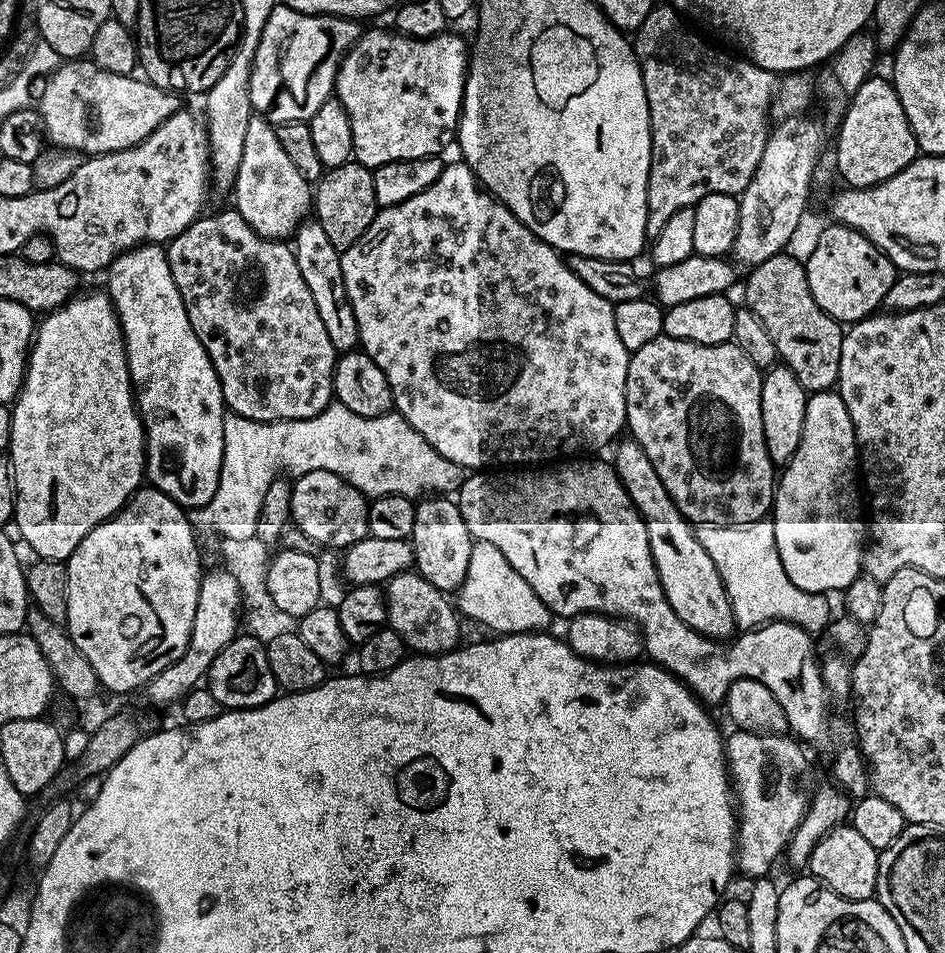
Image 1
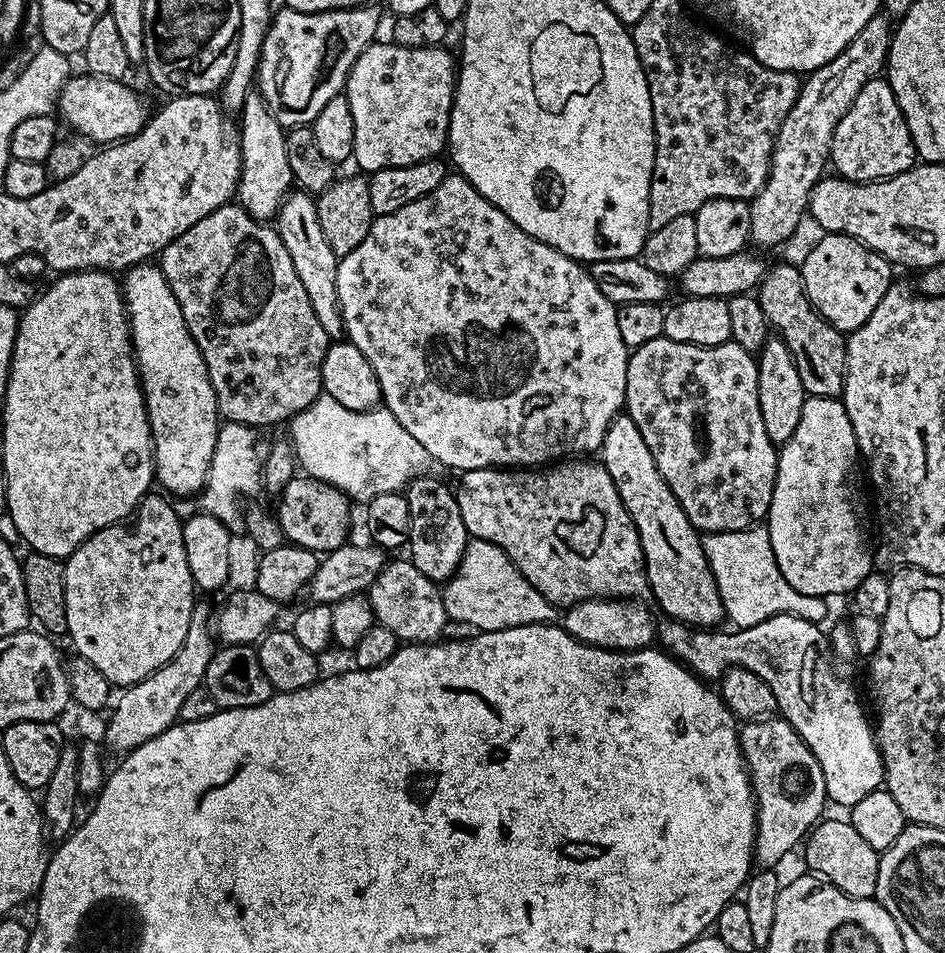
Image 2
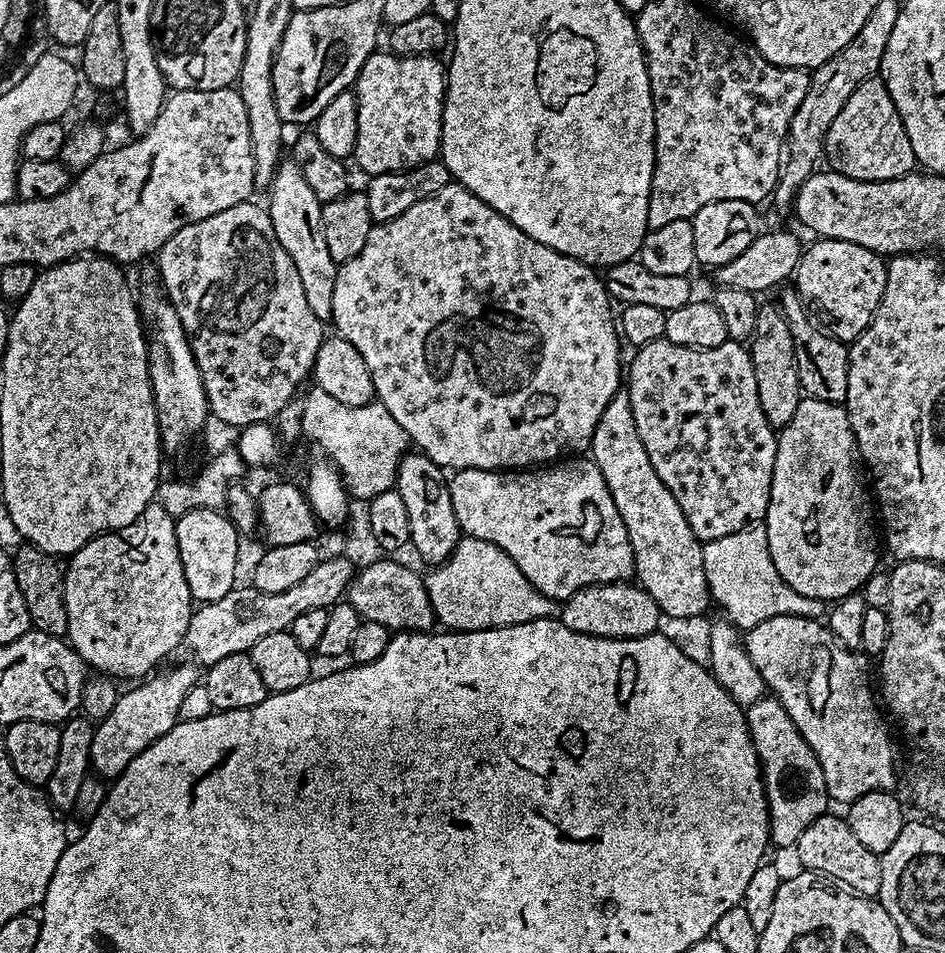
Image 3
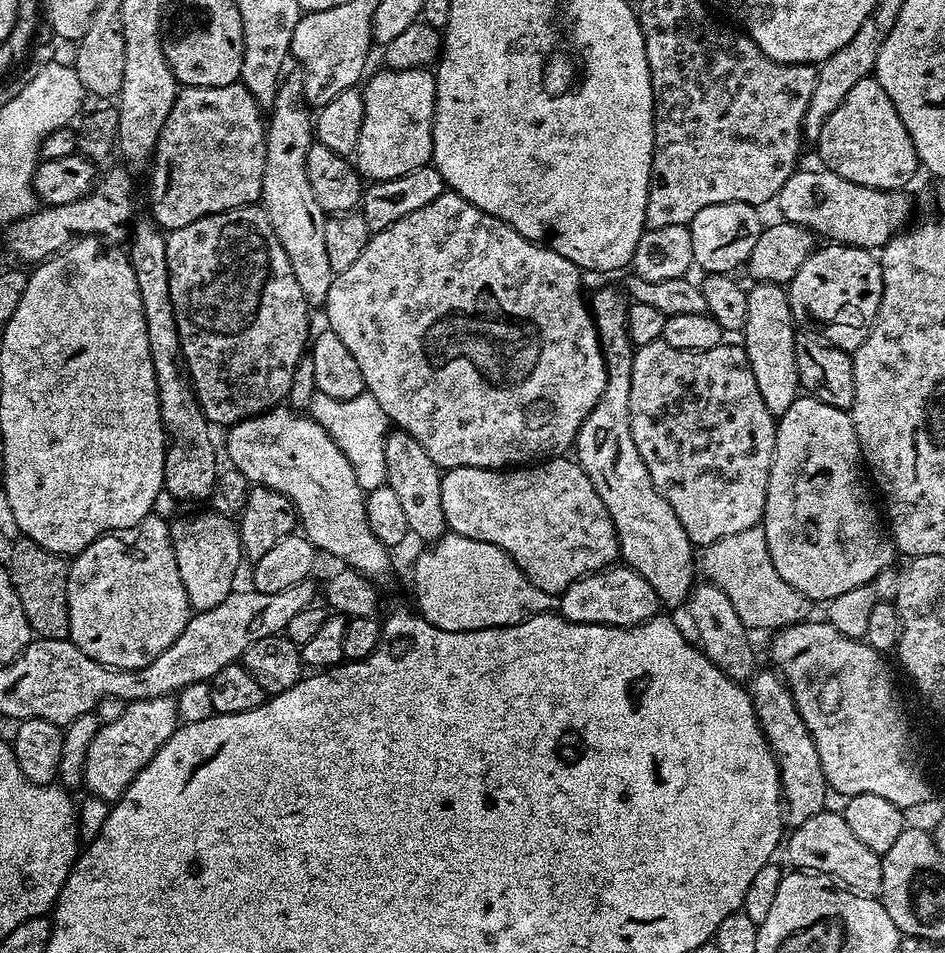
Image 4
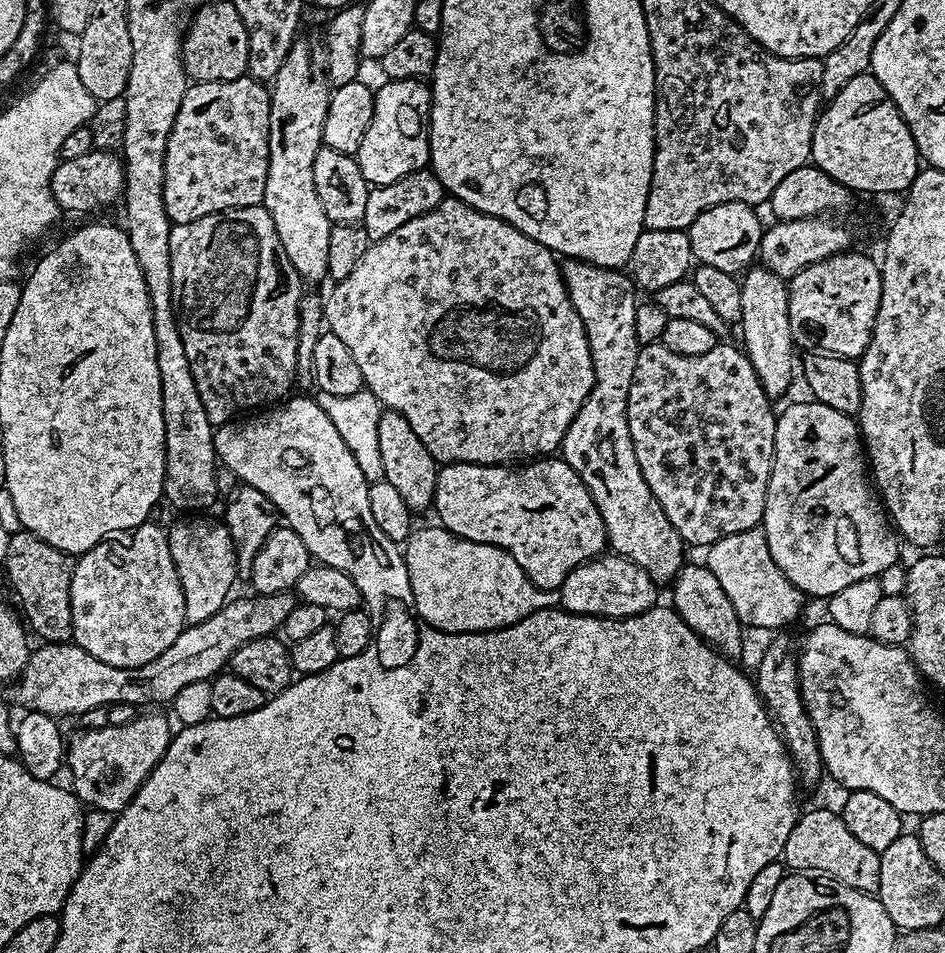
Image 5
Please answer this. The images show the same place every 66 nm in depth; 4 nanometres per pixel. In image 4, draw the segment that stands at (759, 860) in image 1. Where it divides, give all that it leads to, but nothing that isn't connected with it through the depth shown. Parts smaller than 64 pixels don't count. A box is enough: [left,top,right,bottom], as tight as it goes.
[750,671,830,826]

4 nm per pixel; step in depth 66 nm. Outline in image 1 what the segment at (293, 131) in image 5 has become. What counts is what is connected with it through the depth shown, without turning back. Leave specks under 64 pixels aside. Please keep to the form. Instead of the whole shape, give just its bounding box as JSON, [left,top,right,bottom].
[294,218,360,353]

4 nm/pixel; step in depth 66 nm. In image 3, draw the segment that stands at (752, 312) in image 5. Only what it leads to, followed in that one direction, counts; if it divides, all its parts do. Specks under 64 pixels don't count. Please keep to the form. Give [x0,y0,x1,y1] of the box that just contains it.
[750,303,802,430]

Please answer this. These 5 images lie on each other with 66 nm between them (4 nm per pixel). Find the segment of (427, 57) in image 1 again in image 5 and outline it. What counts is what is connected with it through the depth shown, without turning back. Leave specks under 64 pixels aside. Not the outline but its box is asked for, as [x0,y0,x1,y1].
[355,79,432,186]

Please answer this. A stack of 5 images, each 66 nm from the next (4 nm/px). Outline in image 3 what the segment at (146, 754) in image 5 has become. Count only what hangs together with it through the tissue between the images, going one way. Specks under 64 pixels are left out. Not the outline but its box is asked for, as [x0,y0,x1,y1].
[91,663,202,778]

